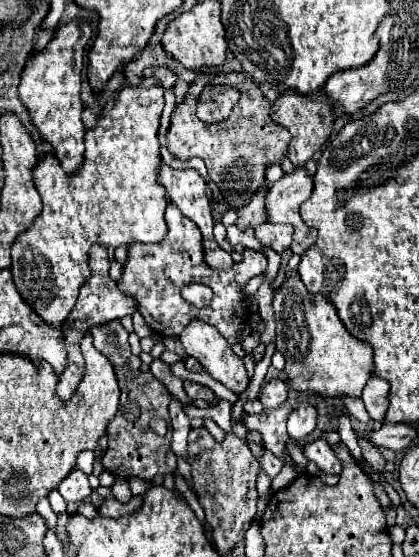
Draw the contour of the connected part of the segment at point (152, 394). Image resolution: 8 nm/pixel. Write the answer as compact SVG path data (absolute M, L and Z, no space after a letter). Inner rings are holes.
M113 320L111 324L95 326L91 330L91 336L93 336L93 346L97 350L101 350L101 354L105 354L109 358L109 362L113 364L117 380L125 382L123 388L121 388L119 412L107 426L109 450L101 460L103 468L107 472L111 472L115 478L121 478L121 480L141 478L141 480L151 482L157 474L171 474L177 468L177 456L171 454L171 448L169 448L169 444L171 444L171 428L169 428L169 434L163 436L163 438L157 436L149 428L149 420L153 416L165 418L165 422L169 422L169 392L167 392L167 388L153 374L139 370L141 360L131 354L129 334L121 326L120 320ZM109 334L113 334L117 338L117 344L109 342Z

